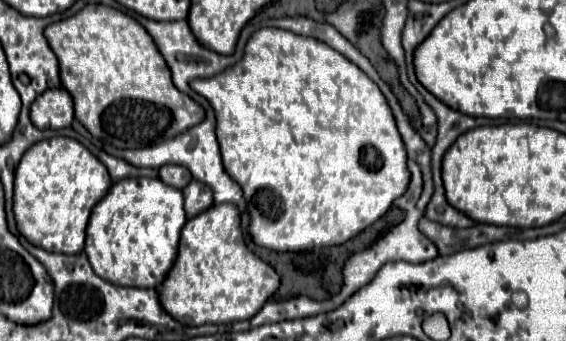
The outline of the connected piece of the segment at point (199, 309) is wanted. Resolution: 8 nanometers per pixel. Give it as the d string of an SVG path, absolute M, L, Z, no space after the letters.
M218 204L182 228L178 260L158 286L164 310L180 324L230 324L250 320L266 300L278 290L280 276L272 266L252 254L240 230L240 210L236 204Z

